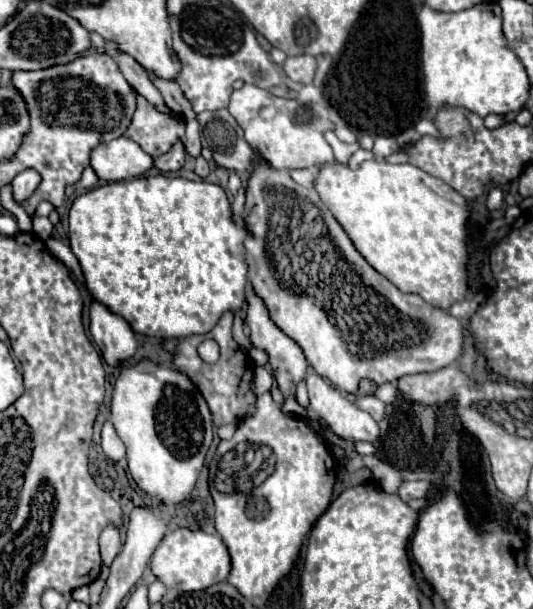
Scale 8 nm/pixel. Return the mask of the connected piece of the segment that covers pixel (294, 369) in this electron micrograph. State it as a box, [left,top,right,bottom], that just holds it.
[247,285,307,419]

